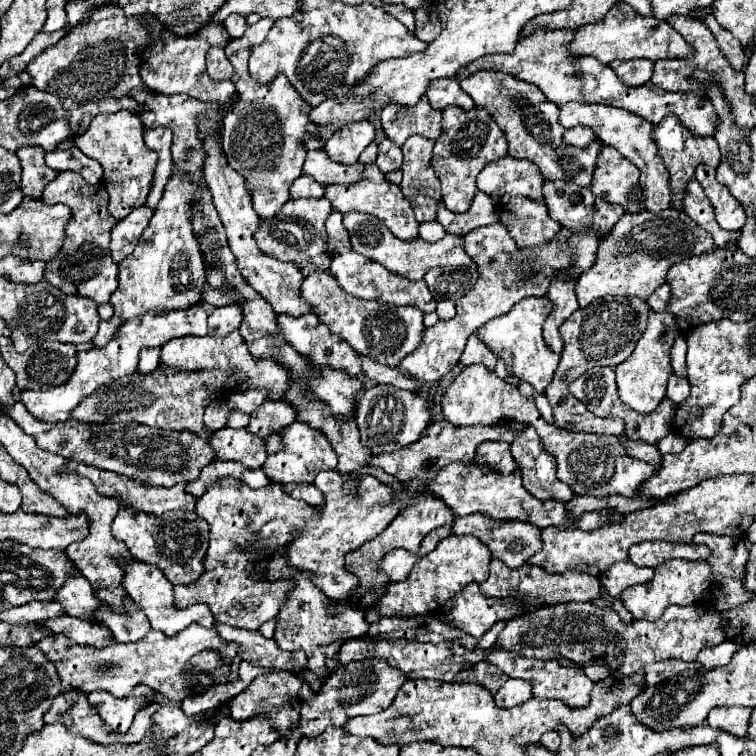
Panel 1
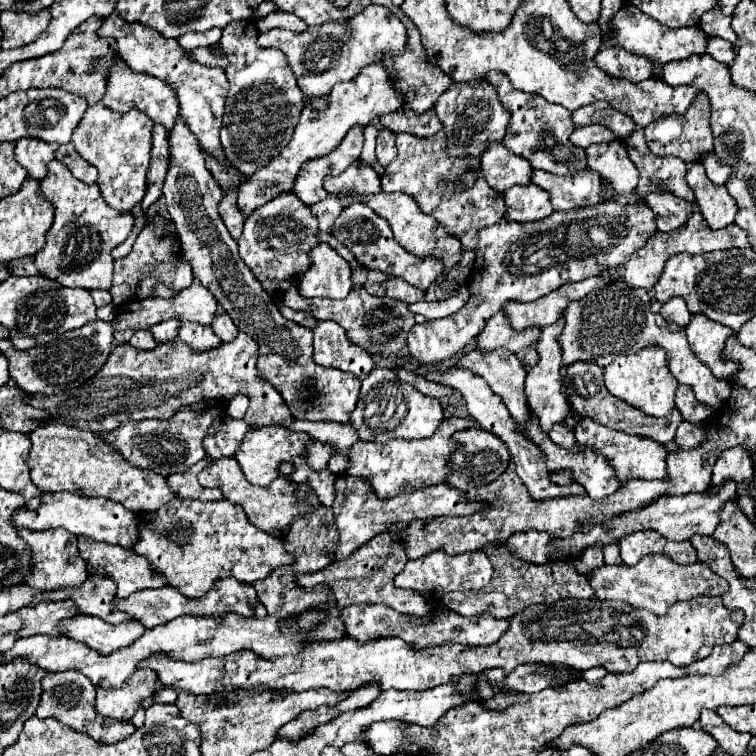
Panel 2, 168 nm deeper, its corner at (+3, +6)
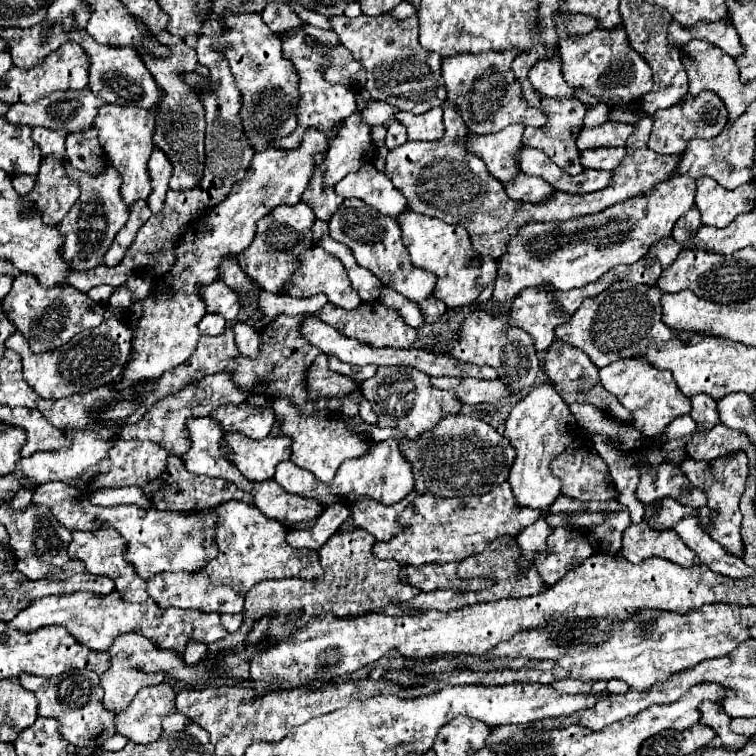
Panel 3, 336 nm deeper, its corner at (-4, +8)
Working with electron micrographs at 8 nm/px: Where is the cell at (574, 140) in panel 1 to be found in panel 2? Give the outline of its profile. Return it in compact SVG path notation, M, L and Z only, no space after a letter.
M603 125L581 127L581 129L575 129L571 135L571 143L581 149L587 149L589 145L603 143L603 141L615 141L615 137L611 137L611 131L603 129Z

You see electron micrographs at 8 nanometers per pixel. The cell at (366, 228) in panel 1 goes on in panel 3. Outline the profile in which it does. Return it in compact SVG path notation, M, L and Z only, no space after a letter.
M344 199L342 207L338 207L338 211L332 215L328 225L330 225L330 235L338 243L352 249L356 263L370 269L386 287L402 293L404 297L408 297L416 303L420 303L432 295L432 291L436 287L436 277L430 271L414 267L410 263L408 249L404 247L404 243L400 239L400 227L394 217L382 215L374 207L362 203L360 199Z

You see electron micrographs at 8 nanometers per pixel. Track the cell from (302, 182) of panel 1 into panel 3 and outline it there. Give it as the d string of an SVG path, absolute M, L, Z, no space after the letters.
M352 113L326 153L324 187L334 187L348 173L358 171L362 163L368 163L372 155L374 145L370 139L370 127L358 121L358 113Z

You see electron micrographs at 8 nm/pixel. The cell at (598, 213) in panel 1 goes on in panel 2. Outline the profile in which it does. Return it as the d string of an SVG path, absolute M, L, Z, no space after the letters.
M587 169L583 175L551 175L547 171L533 171L531 183L539 185L551 195L555 211L571 211L601 203L601 177Z

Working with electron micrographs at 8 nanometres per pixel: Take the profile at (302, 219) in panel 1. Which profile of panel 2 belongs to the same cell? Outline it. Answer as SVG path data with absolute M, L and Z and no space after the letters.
M281 193L279 197L275 197L267 205L261 205L259 209L255 209L255 213L251 213L247 217L245 227L243 227L243 235L239 237L237 243L239 243L241 259L253 271L253 275L263 285L263 289L271 295L271 289L287 291L289 287L299 285L303 273L309 269L309 263L311 263L309 251L317 245L315 233L317 233L317 219L313 217L311 209L307 205L303 205L303 201L299 201L299 197L295 197L293 193Z

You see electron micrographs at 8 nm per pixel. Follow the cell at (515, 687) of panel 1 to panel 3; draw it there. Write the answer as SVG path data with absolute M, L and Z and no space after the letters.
M560 679L550 683L550 687L558 693L604 693L606 681L580 681L580 679Z

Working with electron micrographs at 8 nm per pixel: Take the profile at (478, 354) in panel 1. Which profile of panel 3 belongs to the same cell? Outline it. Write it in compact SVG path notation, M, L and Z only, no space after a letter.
M526 289L510 305L508 323L512 327L524 329L534 339L536 351L546 351L554 337L554 329L562 325L568 317L554 313L554 303L550 303L552 291Z

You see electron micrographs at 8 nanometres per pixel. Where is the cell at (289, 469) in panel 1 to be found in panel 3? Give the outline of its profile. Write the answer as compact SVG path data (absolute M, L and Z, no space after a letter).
M224 435L224 445L230 447L230 461L250 481L266 481L274 477L274 469L280 461L290 457L292 439L286 435L264 437L260 441L246 439L246 435Z

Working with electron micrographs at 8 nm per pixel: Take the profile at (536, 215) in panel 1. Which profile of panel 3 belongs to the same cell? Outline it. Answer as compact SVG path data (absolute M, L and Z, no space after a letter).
M524 173L518 179L506 183L506 193L516 201L530 201L530 203L546 203L554 197L554 187L538 177L528 177Z

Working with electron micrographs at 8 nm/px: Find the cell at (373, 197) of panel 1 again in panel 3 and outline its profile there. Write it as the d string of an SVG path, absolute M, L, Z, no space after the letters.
M412 209L402 211L398 215L398 225L402 229L402 241L410 251L410 259L416 267L422 267L426 271L432 271L438 277L438 283L434 287L434 295L442 299L448 307L464 307L470 305L480 289L474 287L476 277L480 275L480 255L474 251L470 237L466 229L460 223L444 223L434 217L420 215Z

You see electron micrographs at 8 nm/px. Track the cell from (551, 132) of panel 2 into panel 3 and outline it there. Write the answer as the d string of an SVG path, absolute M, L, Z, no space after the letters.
M538 47L538 51L532 51L526 57L516 57L514 63L512 63L512 73L514 73L516 81L522 85L522 99L530 107L546 111L546 125L526 127L524 135L522 135L522 145L544 151L564 173L578 175L578 173L584 171L584 167L580 163L580 151L576 147L576 137L582 129L582 119L584 119L586 107L578 99L542 99L542 95L534 95L534 89L530 87L530 83L526 79L526 71L530 69L530 63L534 63L534 59L538 59L538 55L546 55L546 53L550 53L550 51L546 51L546 47Z

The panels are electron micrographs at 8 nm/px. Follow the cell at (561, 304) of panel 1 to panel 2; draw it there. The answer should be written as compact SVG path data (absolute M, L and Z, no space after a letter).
M561 317L555 325L549 325L541 331L541 339L535 345L537 353L539 353L539 363L529 369L527 381L525 381L525 395L527 395L529 413L533 413L533 417L539 419L543 433L549 433L553 429L553 425L563 423L563 419L569 413L569 403L567 403L567 397L563 395L563 379L561 379L561 347L555 339L561 333L563 323L565 321Z

